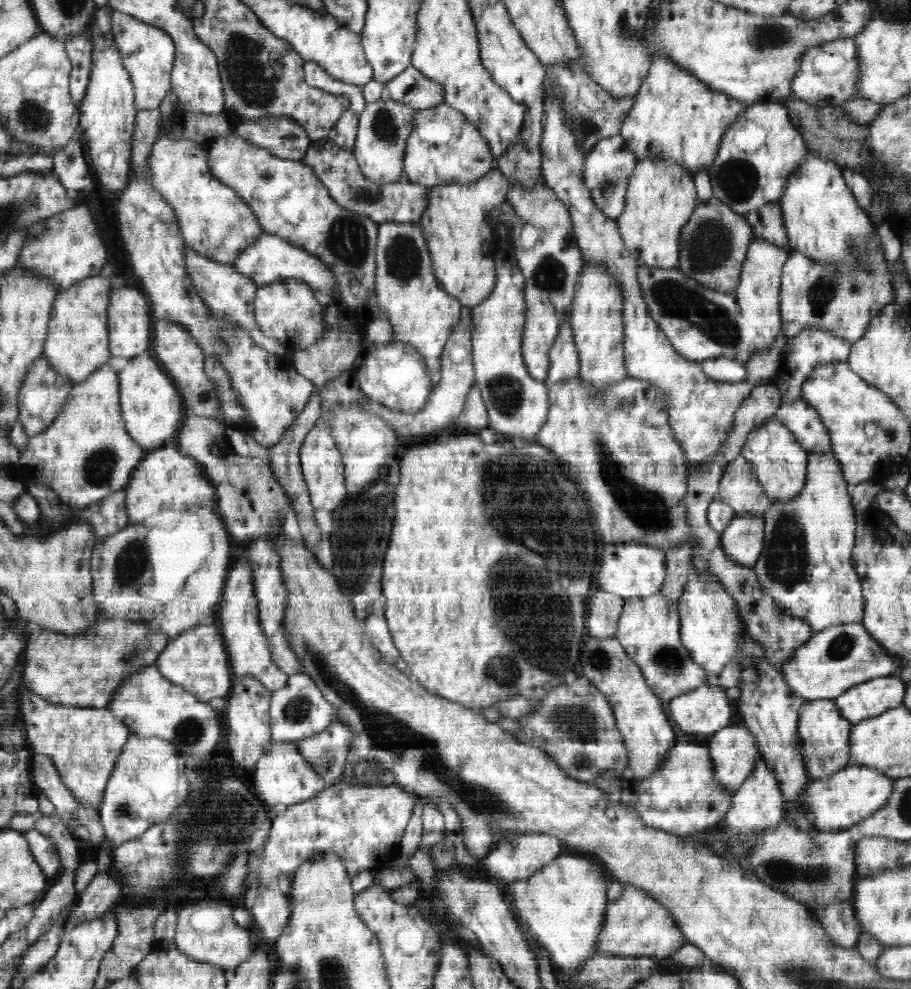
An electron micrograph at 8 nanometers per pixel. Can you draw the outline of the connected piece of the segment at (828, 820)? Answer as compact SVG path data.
M850 764L832 776L811 779L804 790L802 800L798 803L804 807L806 817L814 821L814 827L819 832L844 831L862 822L864 818L868 818L871 813L880 810L888 802L894 780L895 778L880 773L878 769L866 765Z

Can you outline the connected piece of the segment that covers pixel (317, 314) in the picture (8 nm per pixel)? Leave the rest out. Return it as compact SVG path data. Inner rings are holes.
M286 279L257 287L253 303L255 319L262 332L286 347L292 346L295 351L308 348L324 334L326 322L323 319L323 308L313 290L303 280Z

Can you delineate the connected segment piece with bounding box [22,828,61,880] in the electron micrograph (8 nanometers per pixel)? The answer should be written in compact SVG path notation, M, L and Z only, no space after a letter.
M35 828L22 832L22 834L31 845L30 850L32 855L35 856L36 863L40 866L41 872L47 879L55 880L61 872L61 861L57 847L51 842L51 838L41 834Z

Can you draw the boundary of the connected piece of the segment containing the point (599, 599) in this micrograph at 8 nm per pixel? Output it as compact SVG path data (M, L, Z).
M598 591L591 596L586 610L586 627L589 637L598 639L615 637L619 618L627 599Z

